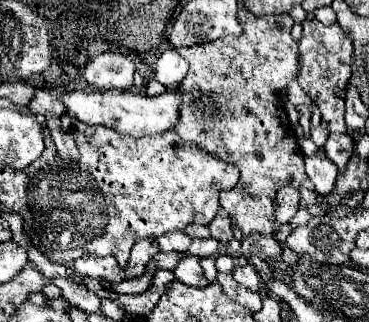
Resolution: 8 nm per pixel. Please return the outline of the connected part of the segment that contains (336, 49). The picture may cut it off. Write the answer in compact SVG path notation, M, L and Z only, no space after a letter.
M318 20L304 22L304 34L299 41L300 76L298 82L304 88L304 92L312 98L314 104L318 104L322 122L328 126L330 134L344 134L346 122L344 122L344 98L336 94L338 88L346 88L352 74L352 42L344 34L344 30L338 24L324 26Z

